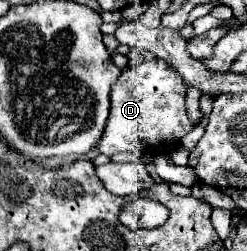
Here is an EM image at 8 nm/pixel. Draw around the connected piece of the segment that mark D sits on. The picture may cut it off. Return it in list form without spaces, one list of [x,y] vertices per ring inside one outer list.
[[[164,60],[124,68],[110,92],[110,116],[98,140],[98,152],[114,156],[116,152],[162,154],[174,150],[194,128],[186,114],[184,96],[186,86],[182,78]]]

